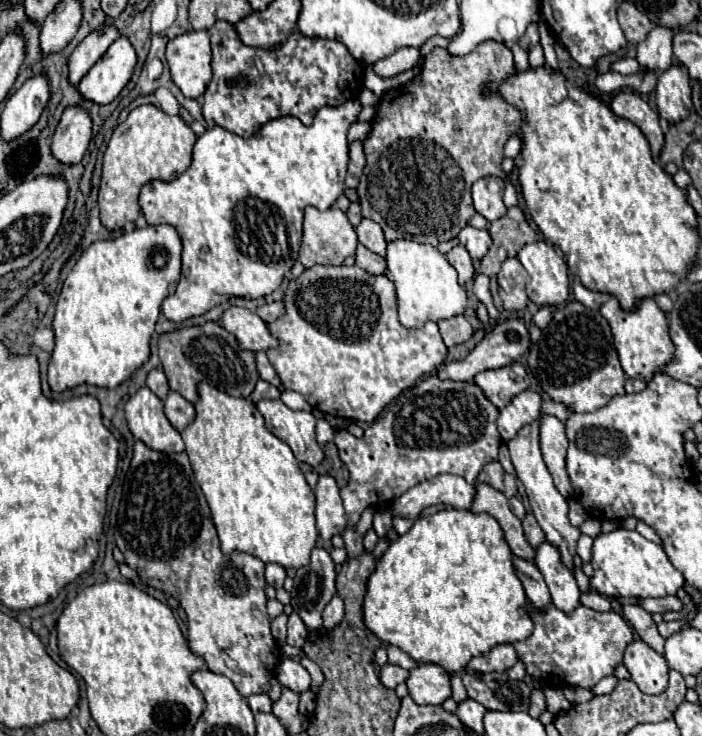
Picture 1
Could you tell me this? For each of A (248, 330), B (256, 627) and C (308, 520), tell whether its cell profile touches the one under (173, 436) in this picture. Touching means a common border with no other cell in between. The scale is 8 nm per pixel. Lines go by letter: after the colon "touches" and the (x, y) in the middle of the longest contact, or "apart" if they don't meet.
A: apart
B: touches (156, 449)
C: touches (182, 440)

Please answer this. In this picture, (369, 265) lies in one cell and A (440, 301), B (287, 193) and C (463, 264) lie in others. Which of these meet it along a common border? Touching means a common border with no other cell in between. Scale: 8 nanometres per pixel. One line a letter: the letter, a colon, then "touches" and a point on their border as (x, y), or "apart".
A: touches (386, 265)
B: apart
C: apart

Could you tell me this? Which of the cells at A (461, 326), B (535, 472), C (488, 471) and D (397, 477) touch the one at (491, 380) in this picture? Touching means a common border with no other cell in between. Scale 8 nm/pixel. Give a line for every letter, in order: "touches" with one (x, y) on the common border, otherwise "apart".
A: apart
B: apart
C: apart
D: touches (485, 395)

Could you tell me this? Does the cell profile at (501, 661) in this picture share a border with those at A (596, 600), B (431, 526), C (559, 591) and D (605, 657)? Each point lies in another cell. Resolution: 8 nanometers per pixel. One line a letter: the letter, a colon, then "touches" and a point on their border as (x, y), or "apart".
A: apart
B: touches (487, 652)
C: apart
D: touches (515, 652)

